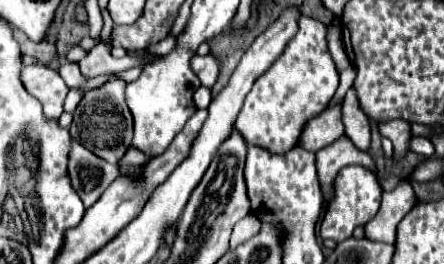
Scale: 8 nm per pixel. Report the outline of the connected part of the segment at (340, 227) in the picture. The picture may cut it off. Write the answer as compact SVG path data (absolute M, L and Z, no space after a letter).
M361 165L343 167L335 177L333 198L321 223L321 237L331 237L337 243L349 239L357 225L365 225L377 213L379 203L381 203L381 187L377 183L375 173Z

